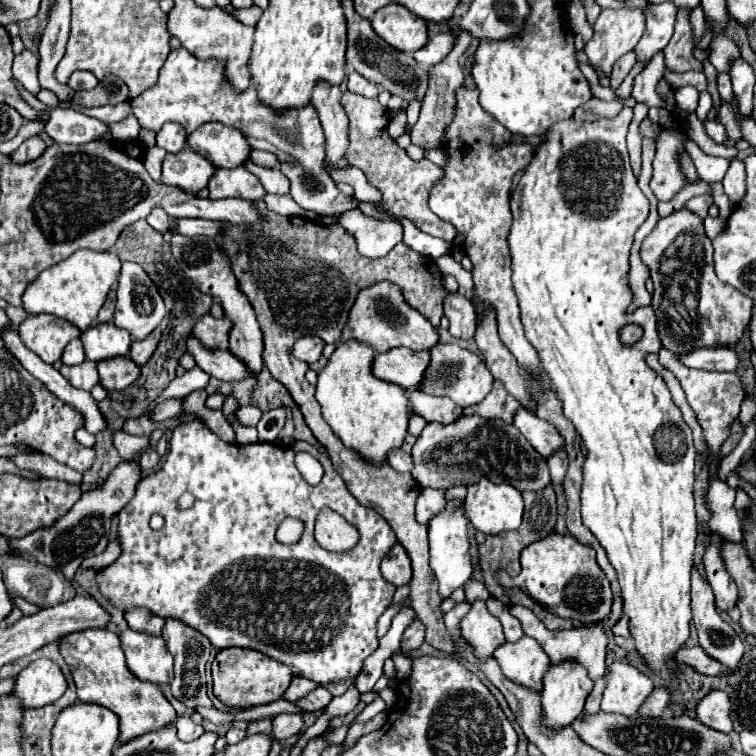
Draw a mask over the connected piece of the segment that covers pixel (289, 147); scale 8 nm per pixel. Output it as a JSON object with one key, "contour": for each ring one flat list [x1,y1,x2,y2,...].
{"contour":[[182,47,170,51,154,87,134,97,130,105,144,129,158,131,164,123,172,121,180,123,186,133,192,133,202,123,220,121,224,125,246,131,256,139,270,141,280,151,292,157,292,163,280,163,278,169,290,179,290,195,302,209,314,211,316,215,324,217,358,207,358,201,354,197,338,191,334,179,324,169,322,125,318,121,318,115,314,113,314,107,310,105,310,109,302,109,302,113,294,113,294,117,270,117,270,113,266,113,266,109,262,109,258,101,254,101,252,85,244,93,234,93,230,85,226,85,226,79,222,77,222,65,218,65,218,61,198,61]]}

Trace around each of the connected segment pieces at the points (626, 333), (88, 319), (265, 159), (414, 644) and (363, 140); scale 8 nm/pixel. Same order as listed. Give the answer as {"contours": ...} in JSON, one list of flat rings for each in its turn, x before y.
{"contours":[[[624,325,622,329,620,329,620,341,624,343,624,345,634,345,634,343,638,343,642,339,642,329,638,327,638,325]],[[82,249,58,265,46,269,34,283,28,285,22,301,28,313,52,313,76,325,78,329,86,329,98,315,100,307,106,301,106,295,116,281,120,271,120,261,112,251,90,251]],[[252,149,252,151,250,151,250,159,252,159,254,163,258,163,258,165,264,165,264,167,276,167,276,163,278,163,278,159,276,159,272,153,268,153,268,151,258,151,258,149]],[[416,619,402,635,402,643,400,643,400,651,408,653,408,651,414,651,418,649,420,645,424,643,424,629,422,629,422,623]],[[346,91,342,95,342,107,350,119,350,129,348,129,348,139,350,139,350,163,358,169,364,171,368,181,378,187,384,195,382,205,390,209,392,213,400,217,408,217,420,231,440,237,446,243,452,243,456,237,454,225,442,221,438,215,434,215,428,207,428,197,434,185,442,179,442,169,434,165,432,161,412,161,402,147,396,145,396,141,390,139,386,127,386,109,378,103,378,99,366,99,360,95,354,95]]]}

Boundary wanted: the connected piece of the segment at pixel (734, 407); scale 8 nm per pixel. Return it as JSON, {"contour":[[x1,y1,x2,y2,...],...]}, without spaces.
{"contour":[[662,349,658,353,660,357,660,365,668,371,672,371,676,375,676,379,680,381,690,407,696,413,696,419,700,423,700,427,704,429,706,441,710,445,710,449,714,451,714,455,718,453,720,445,728,439,730,435,730,423,738,417,740,413,740,403,744,399,744,387,742,381,738,377,738,373,716,373,716,371,704,371,704,369,692,369,682,365,670,351]]}

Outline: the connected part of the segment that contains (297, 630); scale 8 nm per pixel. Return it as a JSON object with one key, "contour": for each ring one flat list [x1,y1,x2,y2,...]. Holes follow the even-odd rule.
{"contour":[[194,419,192,423,186,423,186,425,180,425,174,429,174,435,172,435,172,447,168,451,168,457,166,457,166,463,162,465,160,471,156,473,148,473,140,479,138,487,136,487,136,495,134,499,118,513,118,541,120,541,120,547,122,547,122,555,108,567,100,569,96,573,96,585,102,593,102,597,106,597,114,607,118,609,136,609,136,607,146,607,148,611,152,611,154,615,158,617,172,617,172,619,178,619,182,621,184,625,192,627,192,629,198,629,204,637,210,639,212,647,216,649,226,649,226,647,250,647,254,651,260,651,272,659,278,659,280,663,288,665,294,675,300,675,300,677,308,677,312,681,316,681,318,685,328,685,332,681,344,681,344,679,356,679,356,675,360,673,362,669,362,663,364,659,376,651,378,647,378,639,376,639,376,621,378,617,384,613,384,609,390,605,392,601,392,595,396,591,394,585,390,585,382,575,380,575,380,563,382,559,390,553,390,549,398,543,392,527,388,525,388,521,378,515,374,509,370,507,364,507,356,501,356,497,346,489,346,483,342,481,340,473,332,467,328,455,320,453,316,447,312,447,310,443,304,443,304,441,296,441,294,445,270,445,270,443,254,443,254,445,238,445,238,443,224,443,216,433,212,433,212,429,204,423,204,419],[298,451,310,451,310,455,314,455,322,467,324,467,324,477,318,485,308,485,304,481,304,477,300,475,300,471,296,469,294,465,294,455],[182,493,192,493,196,497,194,505,190,509,180,509,178,507,178,497],[324,509,332,509,336,511,338,515,342,515,346,521,352,521,352,525,358,529,360,533,360,539,356,543,354,549,350,551,342,551,342,553,334,553,334,551,326,551,326,549,320,549,316,539,314,539,314,521,316,521,316,515],[154,513,160,513,164,519,166,519,166,525,162,531,152,531,148,521],[286,517,294,517,294,519,300,519,304,523,304,533,300,537,298,543,292,543,292,545,284,545,280,541,276,541,276,529,278,525,286,519]]}

